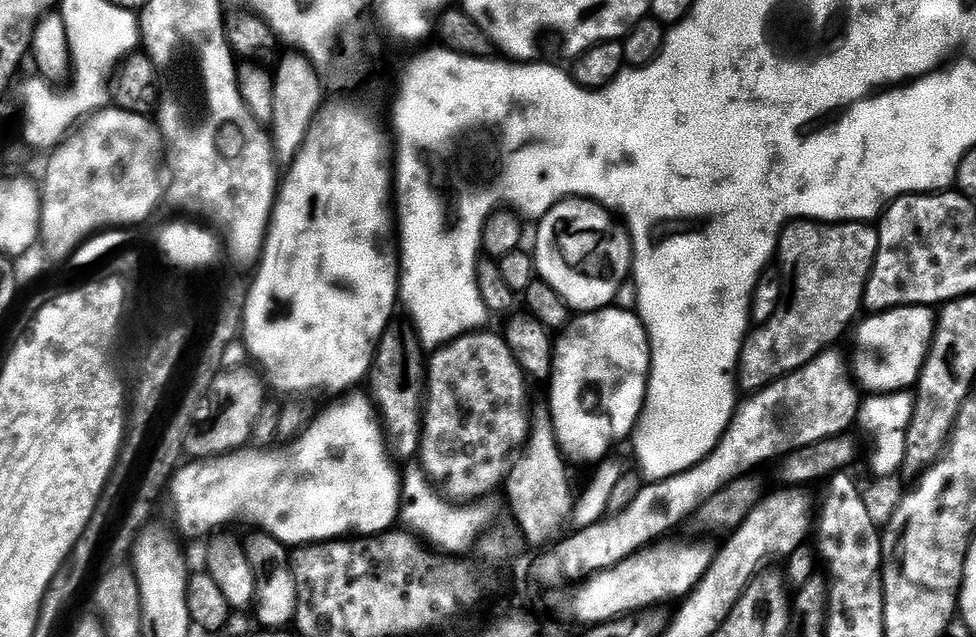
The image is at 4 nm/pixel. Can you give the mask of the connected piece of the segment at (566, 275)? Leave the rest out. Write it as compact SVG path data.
M569 198L559 200L545 216L540 217L535 228L534 259L539 279L550 285L564 299L569 309L577 313L597 312L615 301L618 290L629 279L632 270L632 238L627 227L614 219L613 213L593 200Z

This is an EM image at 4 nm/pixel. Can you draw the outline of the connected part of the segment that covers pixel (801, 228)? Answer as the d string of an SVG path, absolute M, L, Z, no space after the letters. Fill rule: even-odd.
M793 220L784 227L778 245L778 271L784 293L774 318L753 327L740 351L738 384L743 391L745 388L745 393L761 392L780 377L806 366L816 356L829 351L835 345L832 343L857 323L864 308L864 291L876 261L879 241L879 231L868 222Z

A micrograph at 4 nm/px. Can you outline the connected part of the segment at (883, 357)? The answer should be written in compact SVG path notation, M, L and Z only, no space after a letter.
M928 306L891 308L885 312L865 315L855 325L856 337L852 340L850 372L855 383L868 394L911 389L924 368L924 360L932 344L932 335L936 333L936 318L937 313Z

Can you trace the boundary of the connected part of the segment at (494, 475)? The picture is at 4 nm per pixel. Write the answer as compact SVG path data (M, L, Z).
M488 331L465 332L457 340L441 344L426 360L418 464L435 490L459 506L480 502L507 481L514 457L527 445L534 423L533 413L528 413L529 377L520 368L505 337Z

